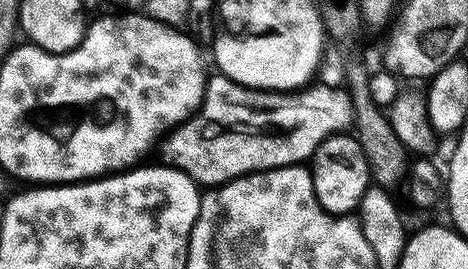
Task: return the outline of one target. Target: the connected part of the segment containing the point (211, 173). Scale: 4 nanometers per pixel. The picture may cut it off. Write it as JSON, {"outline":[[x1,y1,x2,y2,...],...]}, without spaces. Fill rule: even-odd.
{"outline":[[223,74,209,75,204,86,204,97,200,102,199,108,192,113,188,119,181,121,171,129,159,141,160,156,165,165,170,168,176,168,180,172,185,172,189,178,195,180,200,186,219,186,227,184,229,180,237,180,240,176,253,176,255,172,266,172,275,168,285,168,291,164,303,165,305,162,311,161,312,155,316,152,316,147,325,140,328,136,334,136,343,133,345,130,353,127,354,121,352,118,352,99,348,97,347,91,343,87,331,88,328,84,320,84,317,88,313,86,305,87,303,90,295,92,265,92,258,88,247,88,244,84,234,82,228,76]]}

